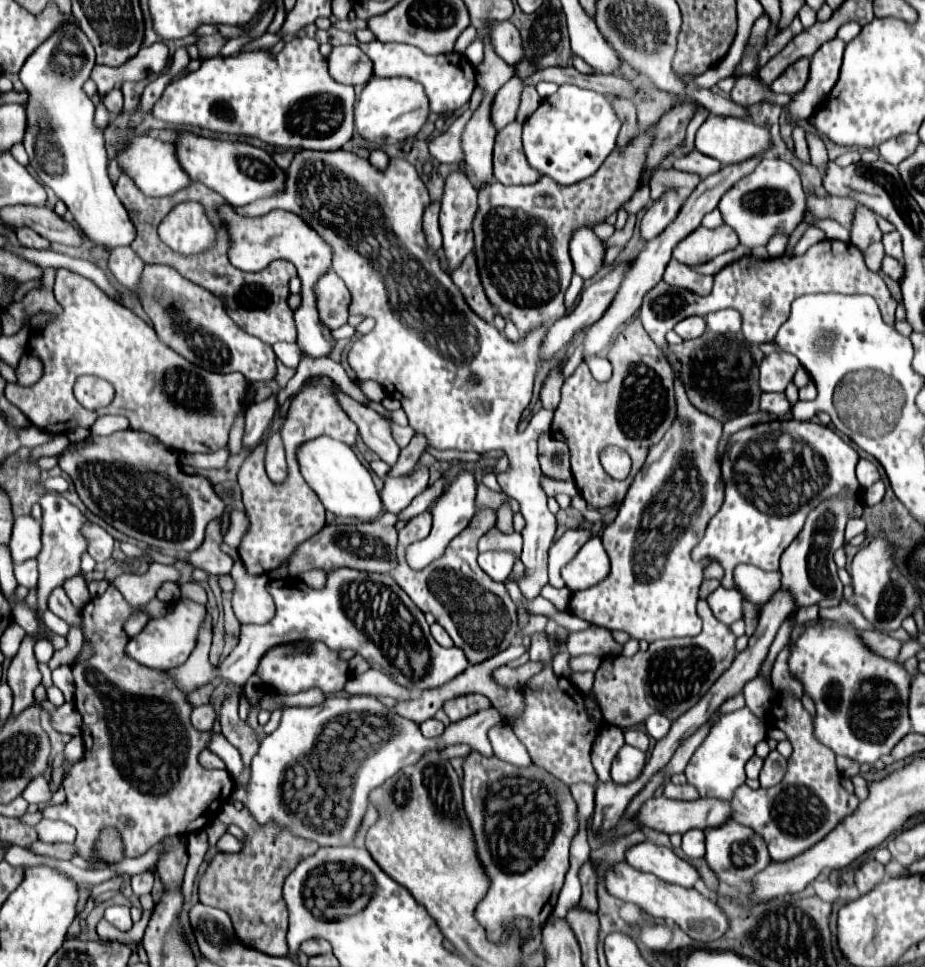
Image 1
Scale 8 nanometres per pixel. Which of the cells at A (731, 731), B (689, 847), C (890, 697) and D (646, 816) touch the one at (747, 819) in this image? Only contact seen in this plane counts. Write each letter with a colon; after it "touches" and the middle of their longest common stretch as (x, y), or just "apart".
A: touches (735, 791)
B: apart
C: touches (820, 741)
D: touches (731, 810)

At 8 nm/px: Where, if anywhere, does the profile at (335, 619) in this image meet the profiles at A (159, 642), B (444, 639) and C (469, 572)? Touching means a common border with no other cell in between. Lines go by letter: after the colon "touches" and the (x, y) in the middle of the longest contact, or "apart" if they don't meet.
A: touches (191, 652)
B: touches (444, 646)
C: touches (402, 588)

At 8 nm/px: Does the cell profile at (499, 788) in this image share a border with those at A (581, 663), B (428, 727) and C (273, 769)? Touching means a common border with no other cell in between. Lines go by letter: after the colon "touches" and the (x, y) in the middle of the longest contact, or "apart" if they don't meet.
A: apart
B: apart
C: touches (481, 753)

